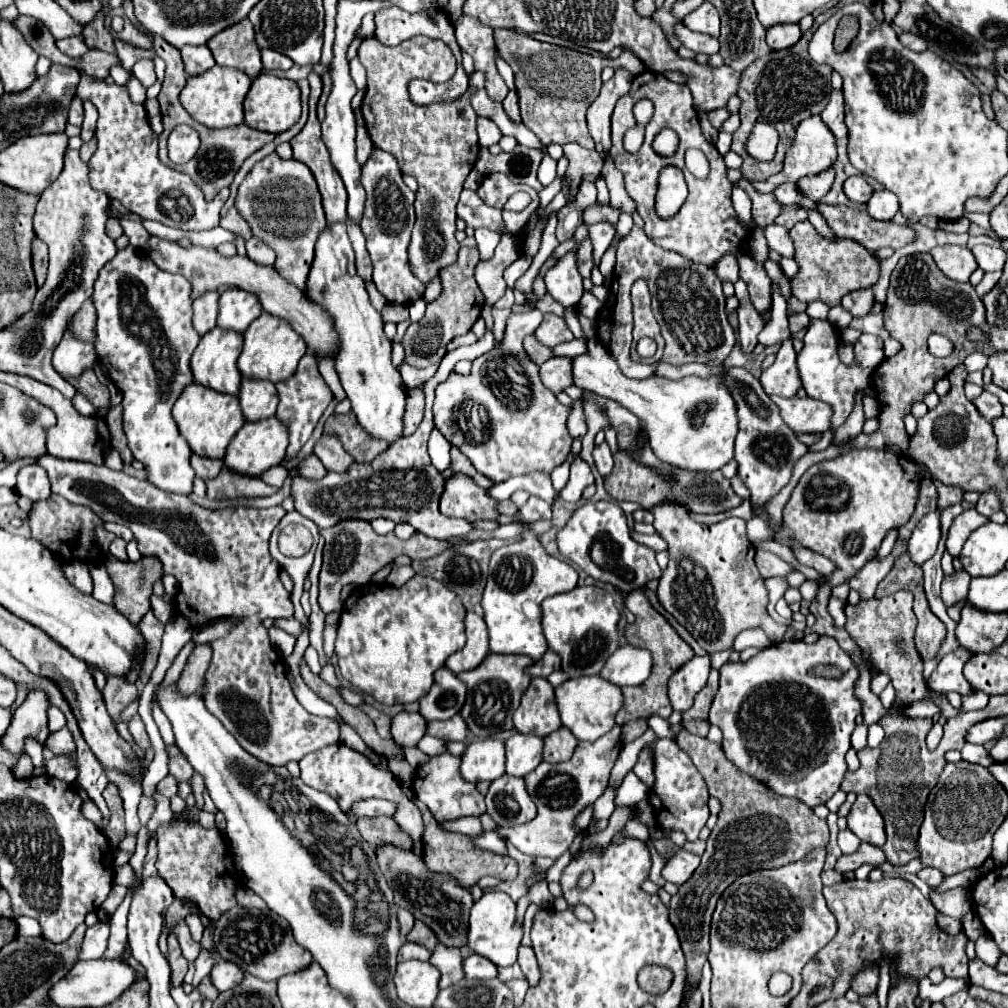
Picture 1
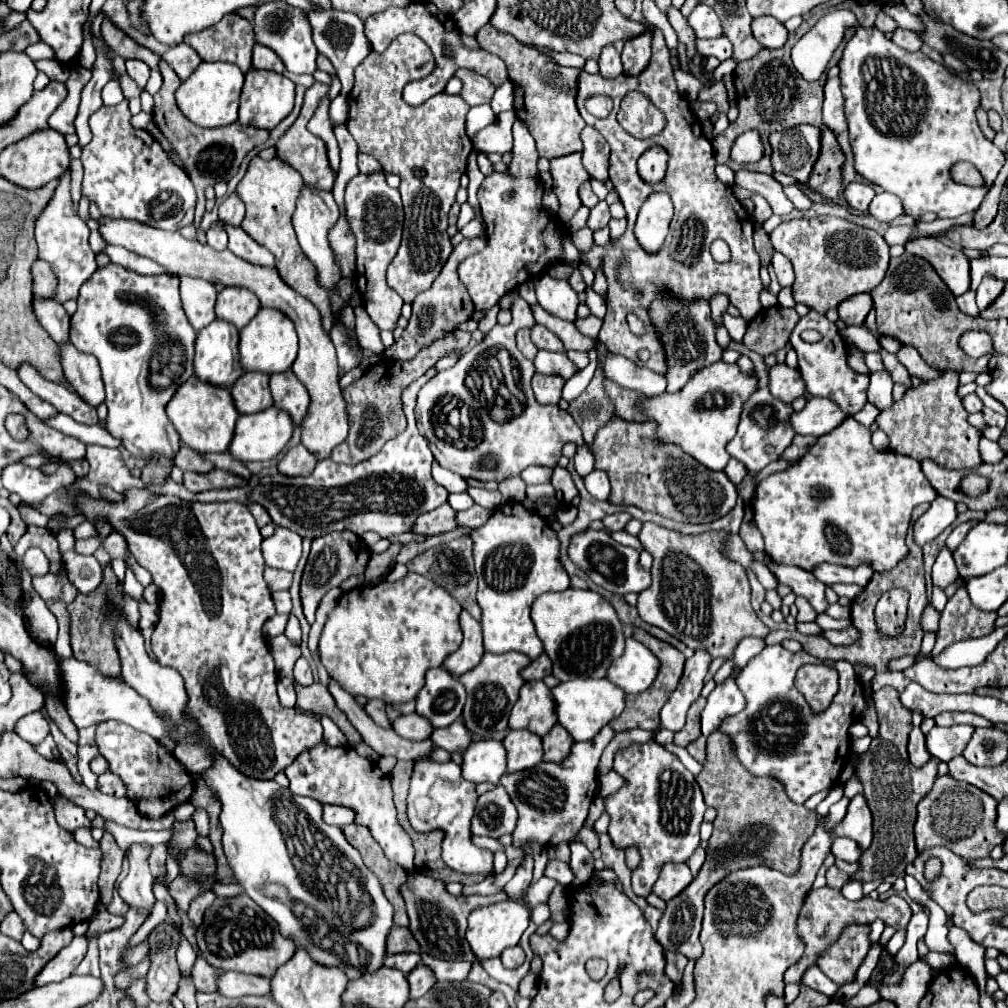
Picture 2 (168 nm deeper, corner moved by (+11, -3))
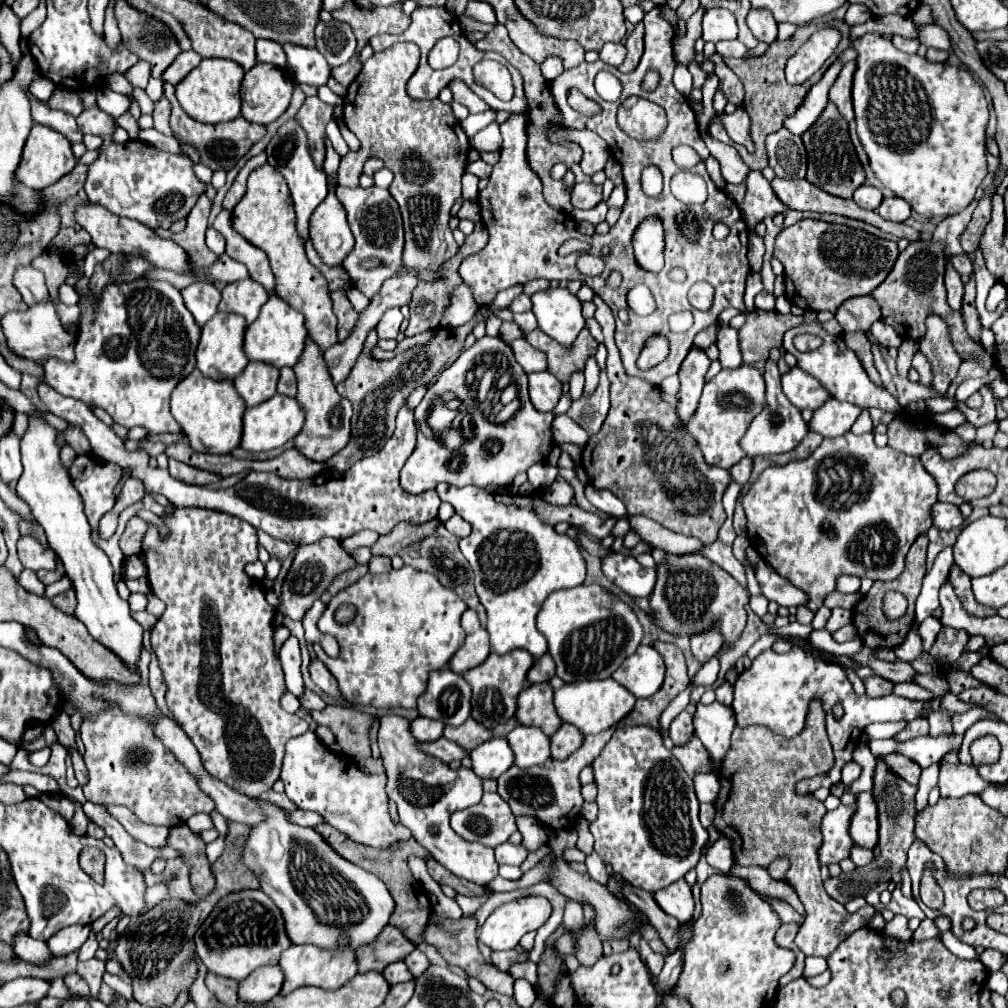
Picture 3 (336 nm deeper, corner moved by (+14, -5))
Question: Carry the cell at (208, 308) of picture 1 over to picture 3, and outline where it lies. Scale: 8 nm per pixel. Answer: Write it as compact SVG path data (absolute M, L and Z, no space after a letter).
M196 282L182 290L182 298L188 310L192 312L196 324L204 326L218 312L216 306L220 302L220 290L214 284Z

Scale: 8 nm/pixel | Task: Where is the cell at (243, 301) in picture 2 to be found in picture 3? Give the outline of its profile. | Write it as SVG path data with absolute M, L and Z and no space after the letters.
M248 278L224 286L218 310L240 314L246 320L246 324L250 324L252 320L258 318L258 312L268 298L270 294L258 282Z

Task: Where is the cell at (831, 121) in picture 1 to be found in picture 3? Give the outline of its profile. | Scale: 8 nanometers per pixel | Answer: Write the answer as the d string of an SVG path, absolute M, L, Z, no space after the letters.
M854 62L844 64L842 72L838 74L836 82L832 84L832 88L830 88L830 92L828 92L828 100L830 100L832 104L836 104L836 108L840 110L840 116L846 118L848 122L854 120L854 112L852 112L852 96L850 96L852 74L854 74Z

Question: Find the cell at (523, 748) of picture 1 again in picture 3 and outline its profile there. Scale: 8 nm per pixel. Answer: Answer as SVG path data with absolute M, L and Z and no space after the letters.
M516 726L506 740L514 752L516 766L530 768L544 764L550 758L550 738L534 726Z

